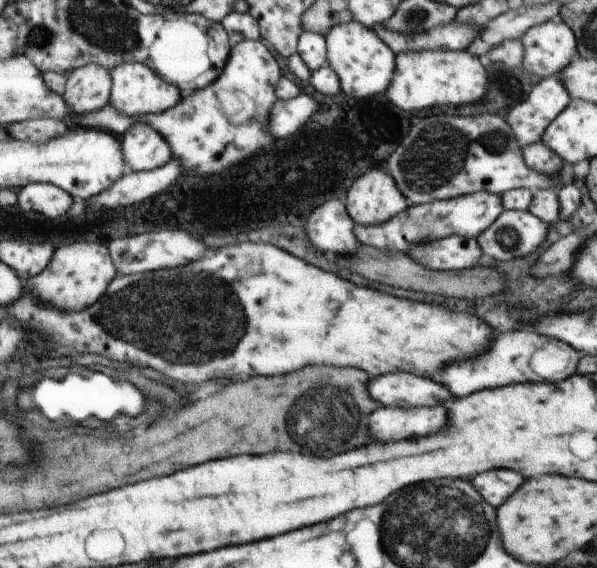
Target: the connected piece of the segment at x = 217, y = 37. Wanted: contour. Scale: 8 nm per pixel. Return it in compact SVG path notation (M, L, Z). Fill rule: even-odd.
M205 20L203 22L205 36L209 36L209 44L207 44L207 58L209 64L213 66L211 74L219 76L225 68L227 59L230 55L231 46L229 35L221 22Z

